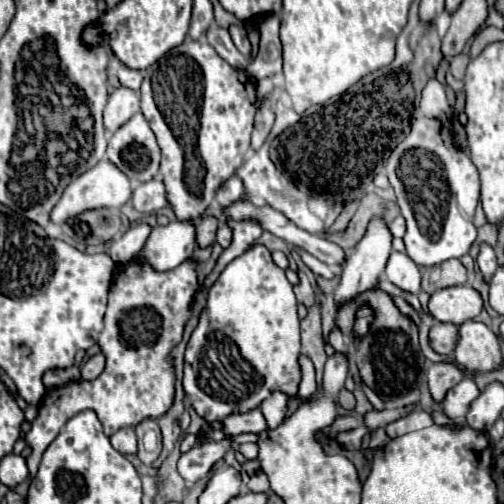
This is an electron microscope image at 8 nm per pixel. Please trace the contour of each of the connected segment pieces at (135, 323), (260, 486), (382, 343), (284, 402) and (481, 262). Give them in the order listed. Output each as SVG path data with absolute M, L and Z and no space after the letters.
M192 258L182 262L174 270L158 272L150 264L142 260L130 260L120 266L120 270L114 274L114 280L110 284L110 296L108 296L108 310L104 316L104 330L100 334L100 348L106 356L106 368L96 380L74 380L58 388L50 388L38 408L38 416L32 422L30 432L26 434L26 442L32 446L32 454L26 458L30 478L36 476L40 458L44 450L50 446L50 442L58 436L60 428L78 412L82 410L94 410L104 426L106 436L112 436L118 428L136 426L146 418L158 420L162 418L174 404L174 384L176 384L176 372L174 372L174 360L170 358L172 348L182 340L184 326L190 318L194 294L198 290L198 268Z
M264 472L252 476L250 482L248 482L246 486L248 486L250 492L268 492L268 490L270 490L270 486L268 486L268 478L266 478Z
M366 290L354 302L348 302L346 306L342 306L338 310L336 318L338 318L338 328L342 334L356 336L354 334L356 312L362 306L372 308L374 320L372 320L366 336L362 336L360 340L352 338L358 372L360 372L362 380L366 382L366 386L372 388L384 402L398 400L398 398L410 394L414 388L418 388L418 384L422 380L422 356L418 350L420 348L418 328L398 312L398 308L392 304L388 294L378 292L378 290Z
M272 392L270 398L266 398L262 404L260 404L260 410L268 422L268 428L276 428L284 416L286 416L286 410L288 410L288 402L290 402L290 394L286 392Z
M482 244L480 256L478 256L478 266L480 266L480 272L484 276L484 282L490 284L496 268L498 268L498 262L496 262L496 252L488 244Z

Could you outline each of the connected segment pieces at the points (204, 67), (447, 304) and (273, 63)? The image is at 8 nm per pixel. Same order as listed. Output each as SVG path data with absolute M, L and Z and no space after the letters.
M190 40L172 48L154 66L144 70L140 100L142 114L148 120L162 150L160 172L166 186L166 198L176 214L176 220L192 222L204 216L208 206L214 202L218 188L230 176L234 176L244 162L244 154L250 148L254 114L258 110L256 82L244 70L232 68L208 42Z
M452 286L434 292L428 310L436 322L452 322L460 326L480 314L482 298L472 286Z
M276 14L266 16L260 24L260 50L256 58L248 66L248 74L256 80L262 80L266 76L274 76L282 70L282 44L278 36L280 18Z

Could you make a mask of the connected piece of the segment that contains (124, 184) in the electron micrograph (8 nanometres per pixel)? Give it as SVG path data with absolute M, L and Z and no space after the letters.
M102 160L98 162L94 168L90 168L88 172L84 172L82 176L78 176L62 194L58 206L54 206L52 214L50 214L50 220L54 224L64 224L66 220L86 212L86 210L92 210L92 208L120 208L124 206L132 196L132 190L130 190L130 182L128 178L108 160Z

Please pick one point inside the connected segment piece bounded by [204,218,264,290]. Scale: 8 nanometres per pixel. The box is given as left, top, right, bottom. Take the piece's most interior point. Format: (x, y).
(246, 232)

